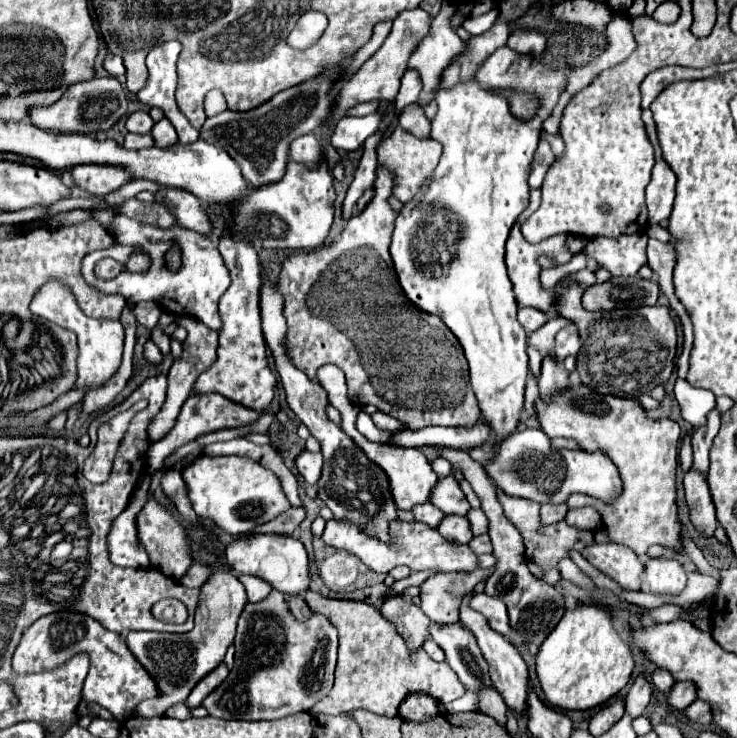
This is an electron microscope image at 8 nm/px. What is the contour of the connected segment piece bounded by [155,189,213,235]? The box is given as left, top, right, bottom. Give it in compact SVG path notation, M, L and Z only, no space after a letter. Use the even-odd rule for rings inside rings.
M163 189L155 193L155 197L163 197L171 209L175 209L175 217L179 217L179 225L187 229L195 229L197 233L211 233L213 223L205 211L205 205L191 193L181 189Z

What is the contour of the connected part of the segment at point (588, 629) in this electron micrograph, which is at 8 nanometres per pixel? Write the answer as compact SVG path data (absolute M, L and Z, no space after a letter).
M579 605L575 611L567 611L537 653L537 675L545 699L563 709L589 709L605 703L627 685L631 671L629 643L615 631L611 615L595 605Z

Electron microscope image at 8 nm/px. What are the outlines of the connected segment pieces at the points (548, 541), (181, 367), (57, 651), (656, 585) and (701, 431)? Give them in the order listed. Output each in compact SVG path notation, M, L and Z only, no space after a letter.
M499 493L499 503L503 505L503 511L505 511L507 519L523 533L523 539L525 539L525 555L531 557L539 567L543 567L545 581L551 583L551 585L561 579L559 571L557 571L557 561L563 559L563 557L569 557L569 551L571 549L583 551L589 543L593 543L593 533L579 531L575 527L569 527L565 521L553 523L553 525L541 525L539 523L539 505L535 505L535 501L507 497L507 495Z
M185 315L185 317L179 317L179 319L177 319L177 325L185 327L189 335L187 335L187 339L185 339L185 343L183 343L183 355L181 355L181 359L175 361L175 363L171 365L171 369L169 369L169 375L167 375L167 379L169 379L167 399L165 399L161 411L151 419L151 423L149 423L149 427L147 427L149 441L153 441L153 443L159 441L159 439L163 439L163 437L173 429L173 425L175 425L175 421L177 421L177 415L179 415L179 411L181 411L181 405L183 405L185 399L191 395L191 385L195 383L195 377L199 377L199 373L207 371L207 369L215 363L215 359L217 359L217 333L215 333L215 331L207 329L201 321L197 321L197 319L193 319L193 317L187 317L187 315Z
M57 611L49 617L37 619L21 637L13 653L13 669L17 673L39 673L57 667L59 663L69 661L75 653L87 651L91 657L89 675L83 687L83 699L93 701L121 719L123 715L133 713L133 707L149 697L155 697L155 681L149 673L135 661L125 639L113 631L107 631L99 621L77 611Z
M647 559L641 577L641 591L677 595L685 589L687 575L675 559Z
M711 409L707 415L707 423L701 427L693 427L691 435L691 447L693 447L693 469L699 469L707 473L709 465L709 449L711 443L719 431L719 417L721 413L717 409Z

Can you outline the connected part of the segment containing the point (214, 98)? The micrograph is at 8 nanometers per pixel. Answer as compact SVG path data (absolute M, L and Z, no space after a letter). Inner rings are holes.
M209 91L205 95L205 113L207 117L213 117L213 115L219 115L227 109L227 103L225 103L225 97L221 91Z

